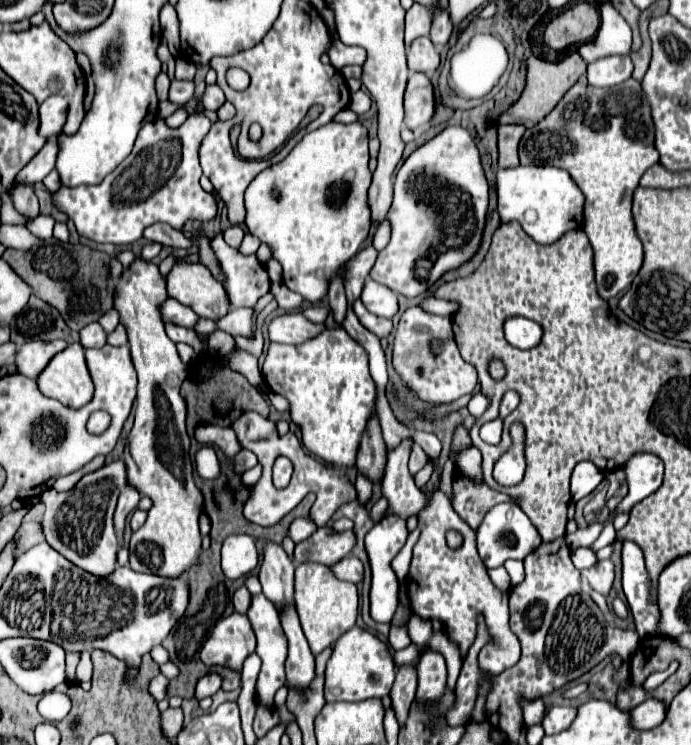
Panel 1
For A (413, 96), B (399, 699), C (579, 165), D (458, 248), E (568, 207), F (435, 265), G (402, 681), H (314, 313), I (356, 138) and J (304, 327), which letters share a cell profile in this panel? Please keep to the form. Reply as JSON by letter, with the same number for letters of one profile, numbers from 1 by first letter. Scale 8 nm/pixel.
{"A":1,"B":2,"C":3,"D":4,"E":5,"F":4,"G":2,"H":6,"I":7,"J":8}

